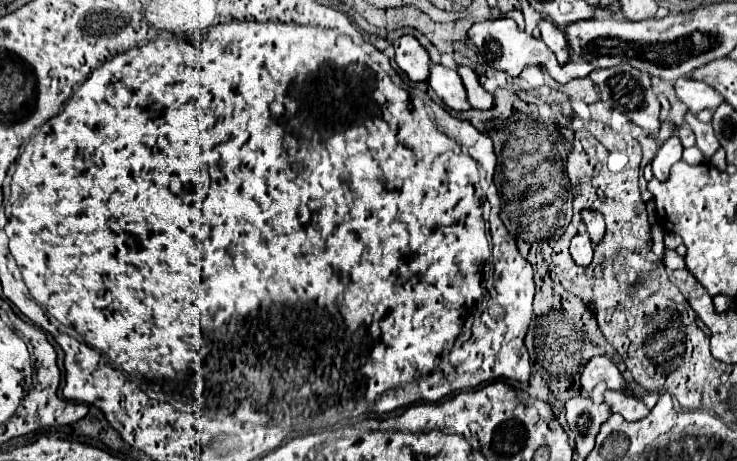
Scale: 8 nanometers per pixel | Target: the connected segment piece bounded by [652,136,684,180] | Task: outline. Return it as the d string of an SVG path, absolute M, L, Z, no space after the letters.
M670 136L664 146L658 150L654 162L652 162L652 168L654 168L654 176L658 180L666 180L668 174L670 174L670 168L682 158L682 144L680 144L680 138L678 136Z

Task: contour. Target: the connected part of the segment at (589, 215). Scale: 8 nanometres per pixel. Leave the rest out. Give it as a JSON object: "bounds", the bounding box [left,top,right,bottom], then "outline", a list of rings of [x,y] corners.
{"bounds":[582,210,604,242],"outline":[[[582,210],[582,222],[588,226],[588,234],[592,238],[592,242],[600,242],[604,236],[604,218],[600,212],[596,210]]]}

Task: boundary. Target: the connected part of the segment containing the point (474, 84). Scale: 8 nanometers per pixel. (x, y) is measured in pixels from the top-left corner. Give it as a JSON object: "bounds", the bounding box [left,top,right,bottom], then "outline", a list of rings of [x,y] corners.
{"bounds":[458,64,492,110],"outline":[[[460,64],[460,66],[458,66],[458,74],[460,74],[460,78],[462,78],[462,82],[464,82],[464,88],[466,88],[466,92],[468,92],[468,102],[470,102],[470,106],[476,108],[476,110],[488,110],[488,108],[492,108],[492,94],[486,92],[486,90],[480,86],[476,72],[474,72],[472,68]]]}

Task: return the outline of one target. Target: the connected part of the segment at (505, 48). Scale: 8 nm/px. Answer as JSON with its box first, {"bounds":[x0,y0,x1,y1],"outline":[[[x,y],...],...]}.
{"bounds":[468,18,560,80],"outline":[[[498,18],[498,20],[486,20],[486,22],[472,24],[472,28],[468,30],[468,40],[480,50],[480,54],[484,56],[484,60],[490,66],[504,70],[510,76],[518,76],[520,70],[530,64],[538,64],[538,66],[546,68],[554,80],[560,74],[560,64],[558,64],[556,56],[550,52],[550,48],[546,48],[546,44],[540,38],[534,38],[534,36],[522,32],[516,26],[516,22],[510,18]]]}

